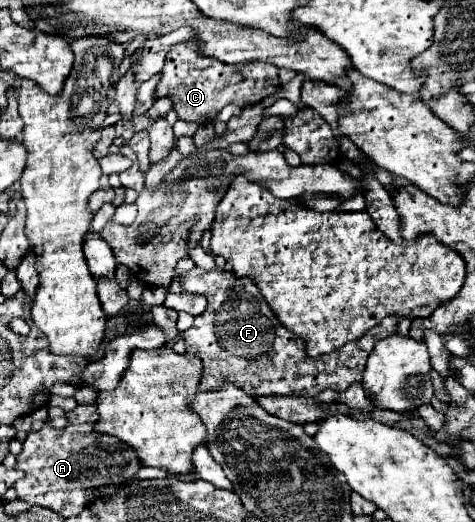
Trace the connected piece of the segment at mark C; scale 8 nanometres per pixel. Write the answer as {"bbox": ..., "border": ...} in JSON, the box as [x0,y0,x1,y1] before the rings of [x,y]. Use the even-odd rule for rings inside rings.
{"bbox":[155,41,279,123],"border":[[[183,41],[173,45],[167,53],[159,85],[155,87],[155,99],[169,97],[175,105],[173,109],[179,119],[209,123],[229,103],[235,103],[239,107],[249,107],[277,91],[279,87],[277,67],[269,63],[225,65],[225,63],[217,63],[217,59],[205,59],[203,55],[199,55],[197,47],[199,47],[197,41]]]}

